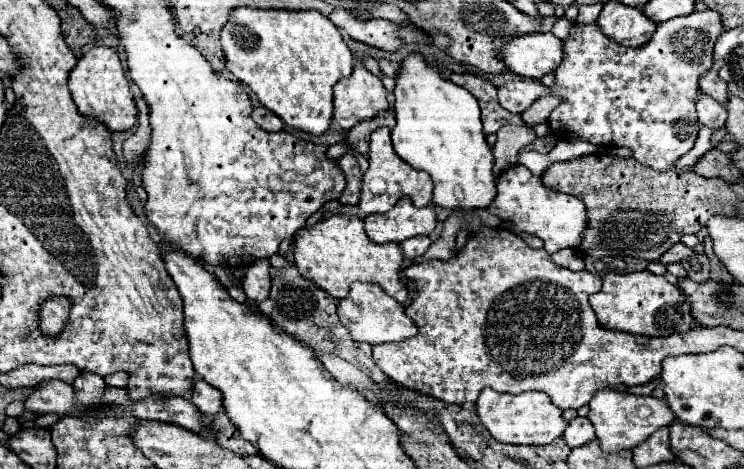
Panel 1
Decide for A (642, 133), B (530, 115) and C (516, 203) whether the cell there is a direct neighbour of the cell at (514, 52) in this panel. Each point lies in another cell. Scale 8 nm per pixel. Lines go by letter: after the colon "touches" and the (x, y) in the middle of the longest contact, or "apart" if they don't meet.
A: touches (562, 58)
B: apart
C: apart

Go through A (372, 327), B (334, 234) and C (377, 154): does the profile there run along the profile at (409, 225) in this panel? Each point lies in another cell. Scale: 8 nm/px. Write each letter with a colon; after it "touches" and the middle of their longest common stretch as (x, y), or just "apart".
A: apart
B: touches (372, 240)
C: touches (397, 201)

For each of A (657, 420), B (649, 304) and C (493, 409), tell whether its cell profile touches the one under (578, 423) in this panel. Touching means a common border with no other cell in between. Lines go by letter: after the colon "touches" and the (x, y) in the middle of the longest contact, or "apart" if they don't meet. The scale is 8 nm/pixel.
A: touches (592, 425)
B: apart
C: touches (565, 429)

